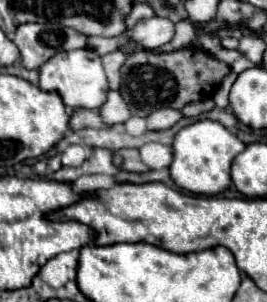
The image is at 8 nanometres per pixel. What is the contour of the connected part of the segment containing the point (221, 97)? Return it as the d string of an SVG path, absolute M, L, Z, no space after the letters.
M232 71L232 73L220 83L218 91L214 93L214 103L216 103L218 107L228 107L228 93L230 93L230 87L232 87L234 81L236 81L236 73Z

